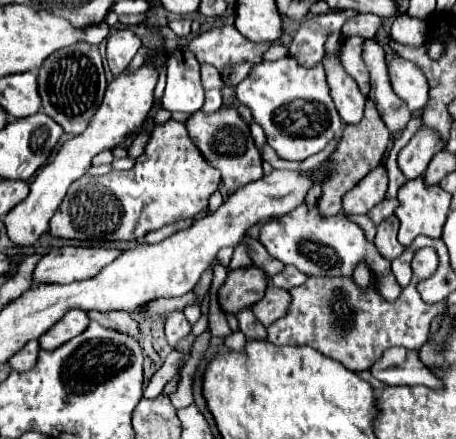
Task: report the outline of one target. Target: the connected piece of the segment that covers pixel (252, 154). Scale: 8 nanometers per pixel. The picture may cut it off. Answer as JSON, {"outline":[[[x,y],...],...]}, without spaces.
{"outline":[[[224,106],[212,114],[204,114],[202,110],[198,110],[196,114],[190,114],[190,118],[184,122],[184,126],[186,126],[192,142],[196,144],[196,148],[202,152],[202,156],[214,168],[220,170],[222,184],[230,194],[236,192],[240,186],[246,186],[248,182],[262,176],[260,150],[256,148],[250,128],[244,122],[244,118],[238,114],[236,108]]]}

